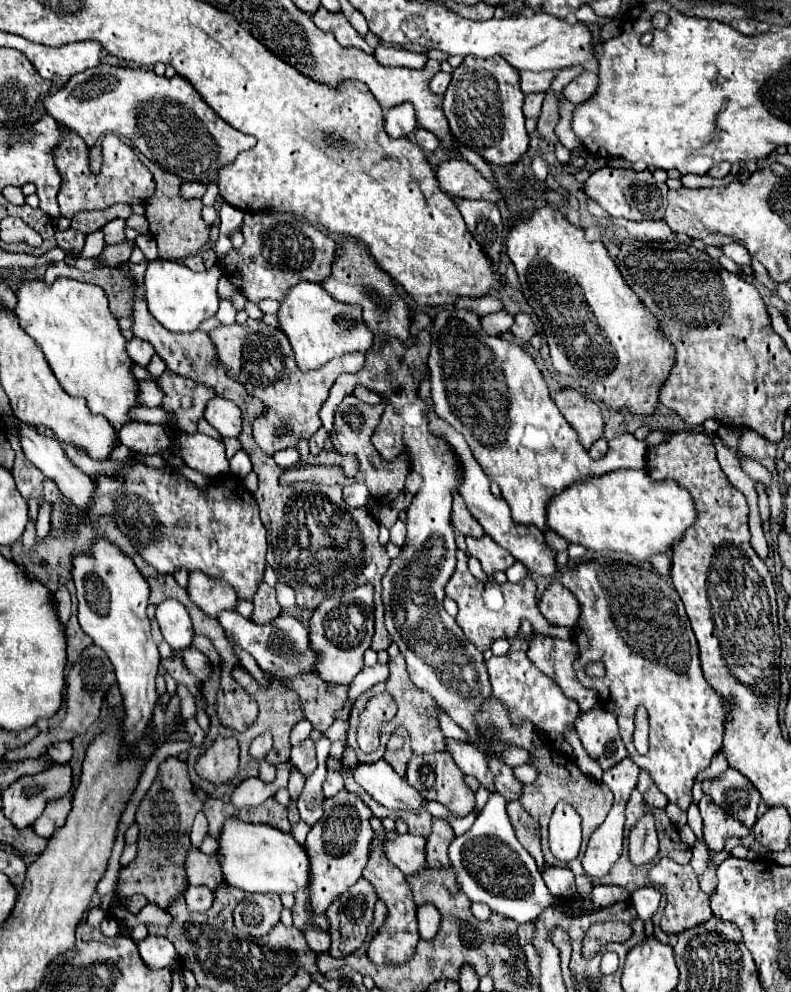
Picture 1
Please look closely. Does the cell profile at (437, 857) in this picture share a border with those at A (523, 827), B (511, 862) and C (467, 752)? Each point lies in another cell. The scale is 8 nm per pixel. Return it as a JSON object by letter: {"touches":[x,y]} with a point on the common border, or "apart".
{"A":"apart","B":{"touches":[448,852]},"C":"apart"}

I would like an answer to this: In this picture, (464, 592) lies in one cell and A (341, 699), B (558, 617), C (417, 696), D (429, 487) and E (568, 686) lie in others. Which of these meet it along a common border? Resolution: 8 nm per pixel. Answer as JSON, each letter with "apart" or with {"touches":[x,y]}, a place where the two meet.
{"A":"apart","B":{"touches":[549,621]},"C":"apart","D":{"touches":[466,636]},"E":{"touches":[553,636]}}

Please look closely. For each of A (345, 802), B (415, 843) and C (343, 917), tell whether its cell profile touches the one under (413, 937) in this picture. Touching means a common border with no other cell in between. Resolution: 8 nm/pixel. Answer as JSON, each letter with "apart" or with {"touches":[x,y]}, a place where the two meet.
{"A":{"touches":[368,859]},"B":{"touches":[391,861]},"C":{"touches":[372,885]}}

